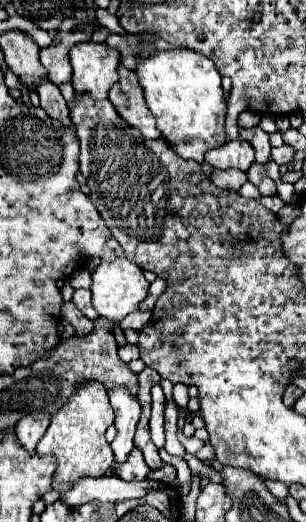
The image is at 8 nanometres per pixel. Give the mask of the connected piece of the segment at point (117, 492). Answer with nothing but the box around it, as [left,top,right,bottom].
[60,474,152,506]

